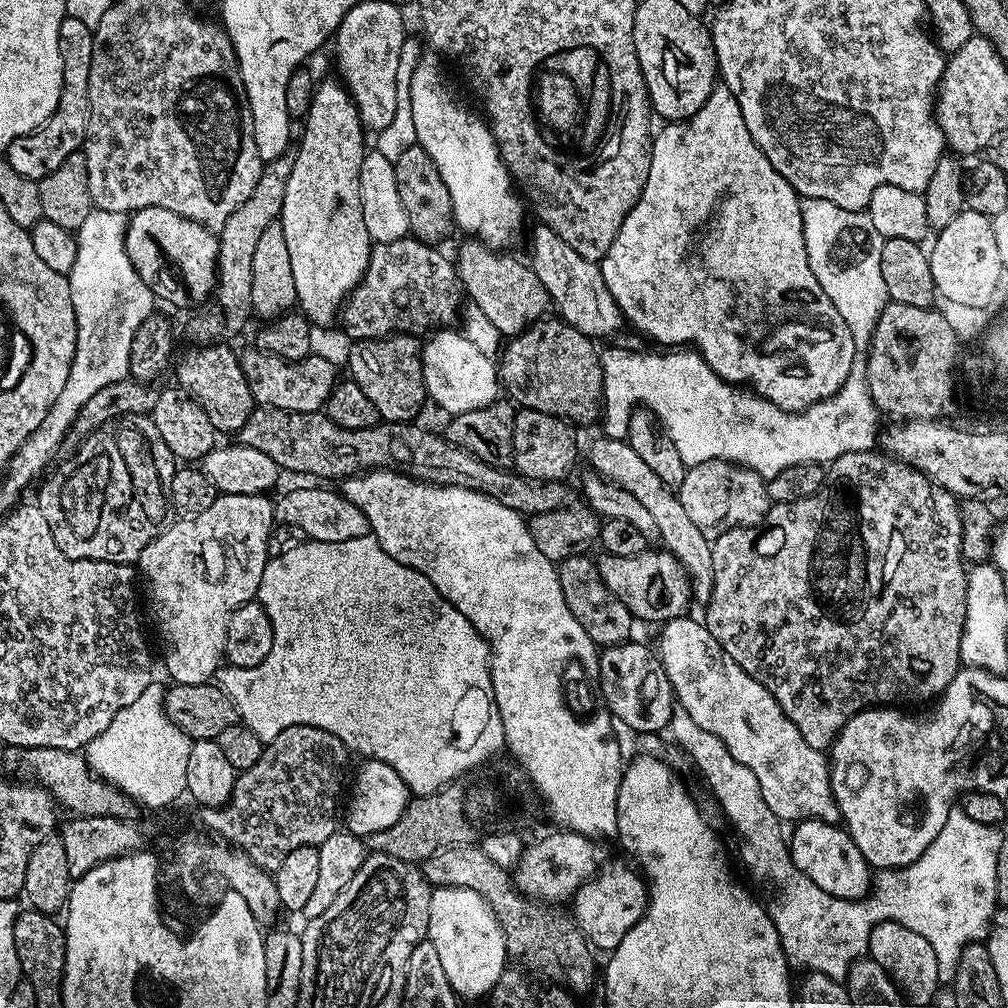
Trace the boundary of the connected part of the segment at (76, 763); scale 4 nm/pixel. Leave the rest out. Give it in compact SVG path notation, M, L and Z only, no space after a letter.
M5 747L4 760L10 767L28 768L28 772L33 781L39 787L45 788L52 799L56 801L61 809L69 808L72 814L76 816L119 816L121 818L132 818L137 814L137 805L134 803L131 796L125 792L119 791L112 787L106 780L100 779L95 775L88 766L87 759L80 752L67 752L66 750L54 750L53 748L25 748L23 750L18 748Z

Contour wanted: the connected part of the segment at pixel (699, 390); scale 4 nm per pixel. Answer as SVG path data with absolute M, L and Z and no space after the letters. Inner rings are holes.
M608 348L600 352L600 379L604 387L602 401L602 425L609 437L624 438L628 434L628 423L633 411L641 406L656 415L664 433L674 442L674 450L682 458L686 466L710 462L711 460L730 460L734 464L743 464L745 468L754 470L760 476L771 478L782 474L790 466L799 464L818 464L827 466L847 452L867 452L860 440L840 440L844 432L848 436L856 436L856 432L868 432L868 436L878 436L881 427L882 413L872 401L868 389L868 370L864 366L854 366L848 371L843 388L839 388L832 396L825 396L814 404L809 404L804 411L787 412L774 406L768 400L757 396L751 390L729 384L700 357L695 350L652 350L656 352L635 352L632 348ZM820 412L828 412L832 416L832 424L828 428L820 428L824 424L824 416ZM848 412L848 428L844 428L844 416ZM820 432L832 432L832 440L820 440Z

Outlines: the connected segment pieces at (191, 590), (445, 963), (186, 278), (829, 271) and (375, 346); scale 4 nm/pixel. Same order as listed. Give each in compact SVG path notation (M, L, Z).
M217 495L210 510L191 518L169 523L156 539L142 550L138 572L148 579L152 600L160 609L156 620L160 623L160 640L164 643L164 668L178 684L206 684L221 671L225 663L224 647L228 637L228 617L232 611L257 599L262 574L256 564L256 552L263 553L274 527L274 504L267 495Z
M462 886L432 888L426 939L438 953L446 982L450 982L457 997L479 1001L492 992L498 978L502 978L506 971L507 964L504 963L508 960L510 949L504 940L502 926L498 926L498 918L494 918L494 910L490 910L482 894L474 890L466 890Z
M146 206L128 216L128 229L124 241L126 242L126 254L130 258L134 270L138 270L140 277L148 282L149 288L156 290L159 289L158 287L170 287L172 272L170 269L164 268L164 264L173 264L176 267L176 272L180 275L180 288L165 294L166 303L173 304L176 308L184 308L187 304L192 303L202 303L201 305L203 305L213 295L216 287L216 259L220 246L217 233L213 229L202 226L190 218L182 218L178 214L174 214L174 210L162 210L162 206Z
M822 198L801 199L802 234L806 238L806 258L810 258L810 270L814 278L818 278L818 286L834 302L834 310L842 314L842 322L850 330L857 349L867 349L874 334L874 326L882 314L882 310L889 304L886 281L882 278L882 246L884 237L874 230L874 222L870 222L867 211L855 212L842 210L842 206L834 206L834 202L826 202Z
M393 334L379 336L377 340L357 340L351 347L347 375L358 386L362 386L362 394L374 402L374 410L378 410L381 421L389 424L415 421L426 401L420 357L421 341L412 334Z

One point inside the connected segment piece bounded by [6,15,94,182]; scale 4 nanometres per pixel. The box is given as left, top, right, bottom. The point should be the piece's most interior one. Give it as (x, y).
(35, 155)

